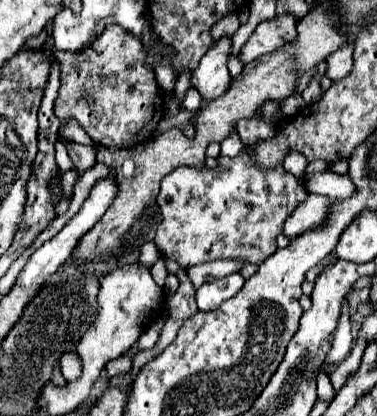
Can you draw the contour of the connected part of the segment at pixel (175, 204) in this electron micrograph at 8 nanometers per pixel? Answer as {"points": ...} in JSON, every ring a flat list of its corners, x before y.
{"points":[[246,150,238,158,218,156,218,166,214,170,178,166,162,180,162,190,158,194,162,222,156,230,154,242,166,258,176,260,180,266,194,266,212,260,240,260,244,264,260,266,276,252,276,236,282,232,284,220,306,200,306,196,308,192,304,184,296,176,286,174,282,166,278,166,278,170,258,170,258,166,250,166]]}

